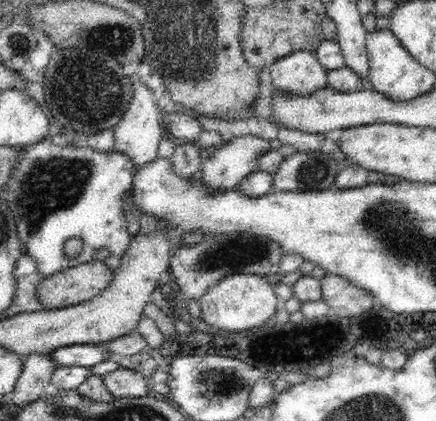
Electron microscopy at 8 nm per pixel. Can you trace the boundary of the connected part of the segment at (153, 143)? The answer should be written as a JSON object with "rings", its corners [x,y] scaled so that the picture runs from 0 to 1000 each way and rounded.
{"rings":[[[312,181],[298,183],[305,226],[300,228],[291,259],[282,266],[282,278],[273,285],[261,309],[261,352],[264,356],[291,366],[310,409],[335,387],[349,385],[362,373],[365,337],[381,318],[378,304],[365,295],[369,283],[369,264],[360,249],[360,230],[333,204]]]}

